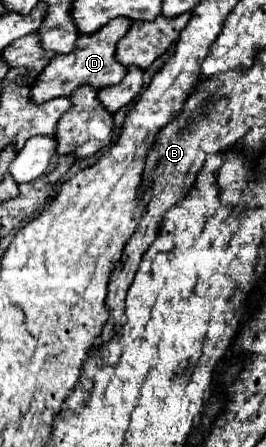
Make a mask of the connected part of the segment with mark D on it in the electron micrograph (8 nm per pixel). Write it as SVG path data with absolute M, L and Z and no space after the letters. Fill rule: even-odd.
M119 16L119 18L111 20L107 26L99 28L97 32L93 32L89 36L79 36L77 44L75 44L77 50L73 50L71 54L59 54L39 74L37 82L31 86L33 102L41 104L41 102L47 102L51 98L69 96L81 84L91 84L95 88L105 88L105 86L111 86L111 84L119 84L121 78L127 74L127 66L117 62L117 58L115 58L115 44L127 34L129 24L133 24L133 20Z

